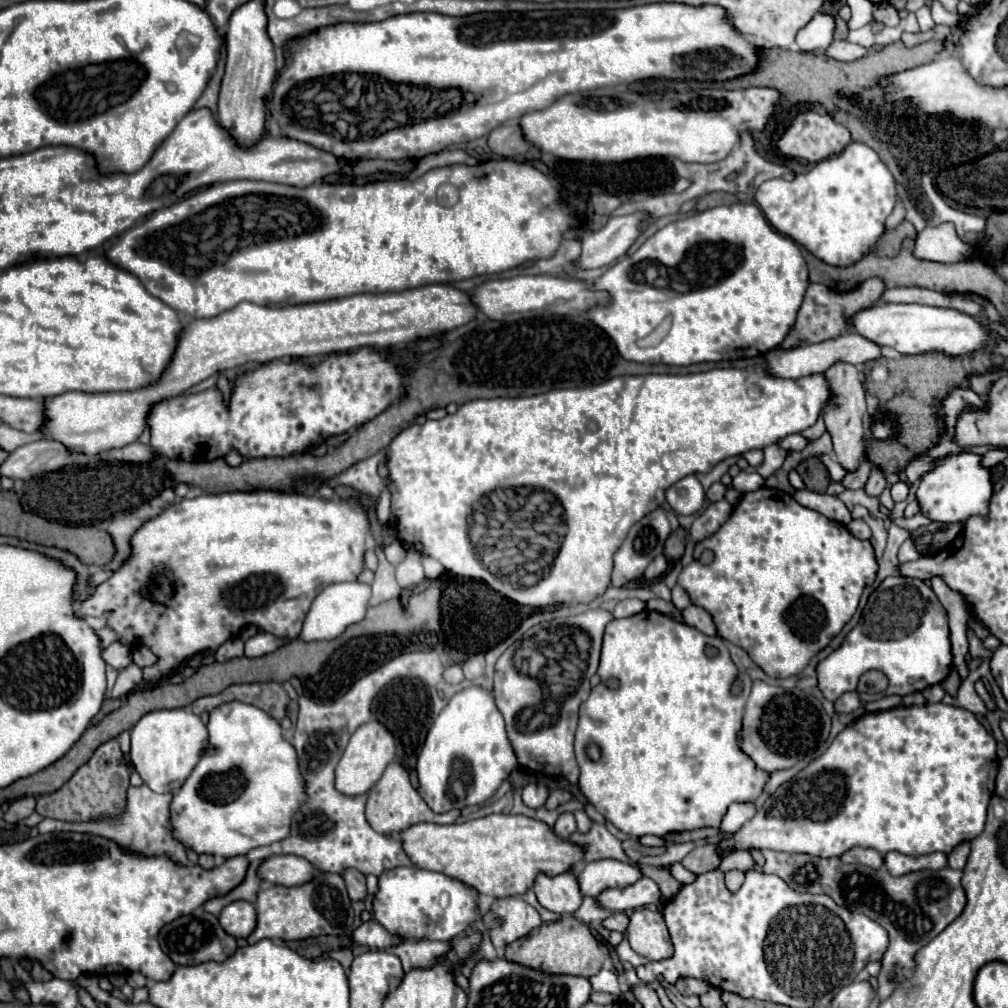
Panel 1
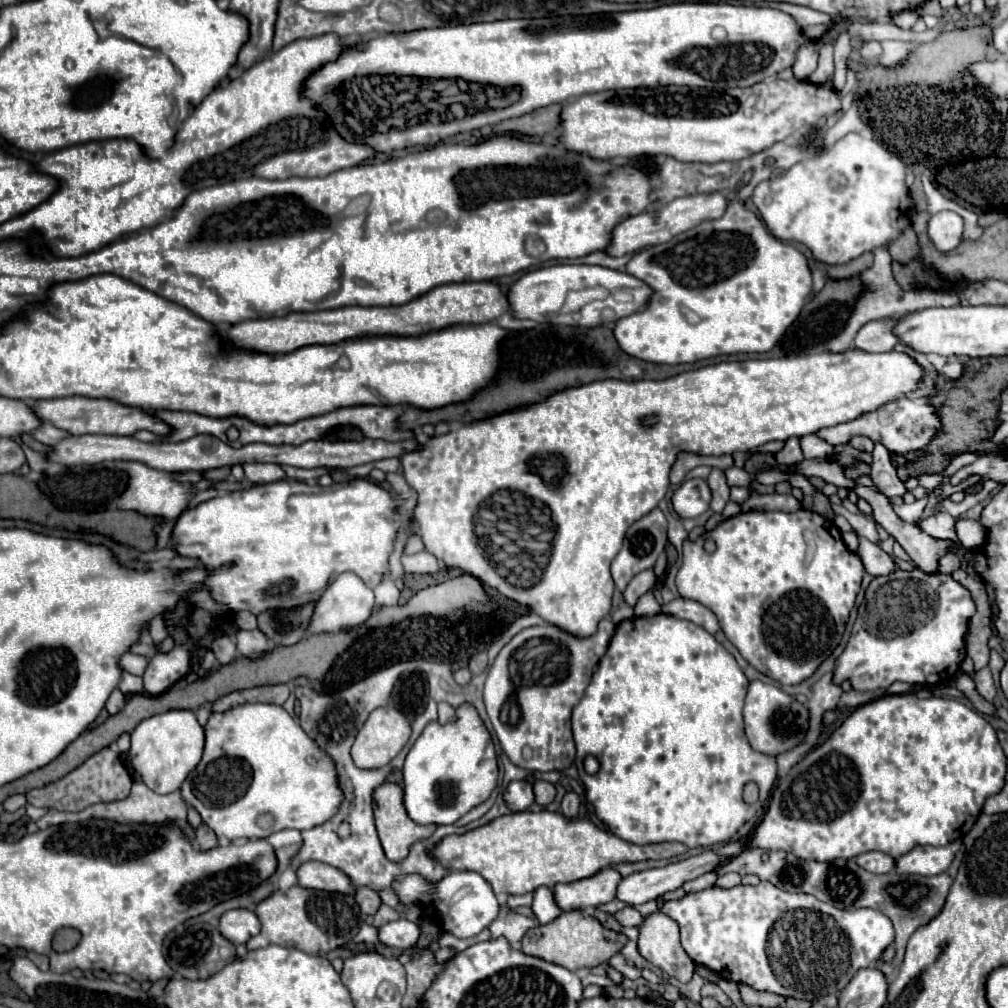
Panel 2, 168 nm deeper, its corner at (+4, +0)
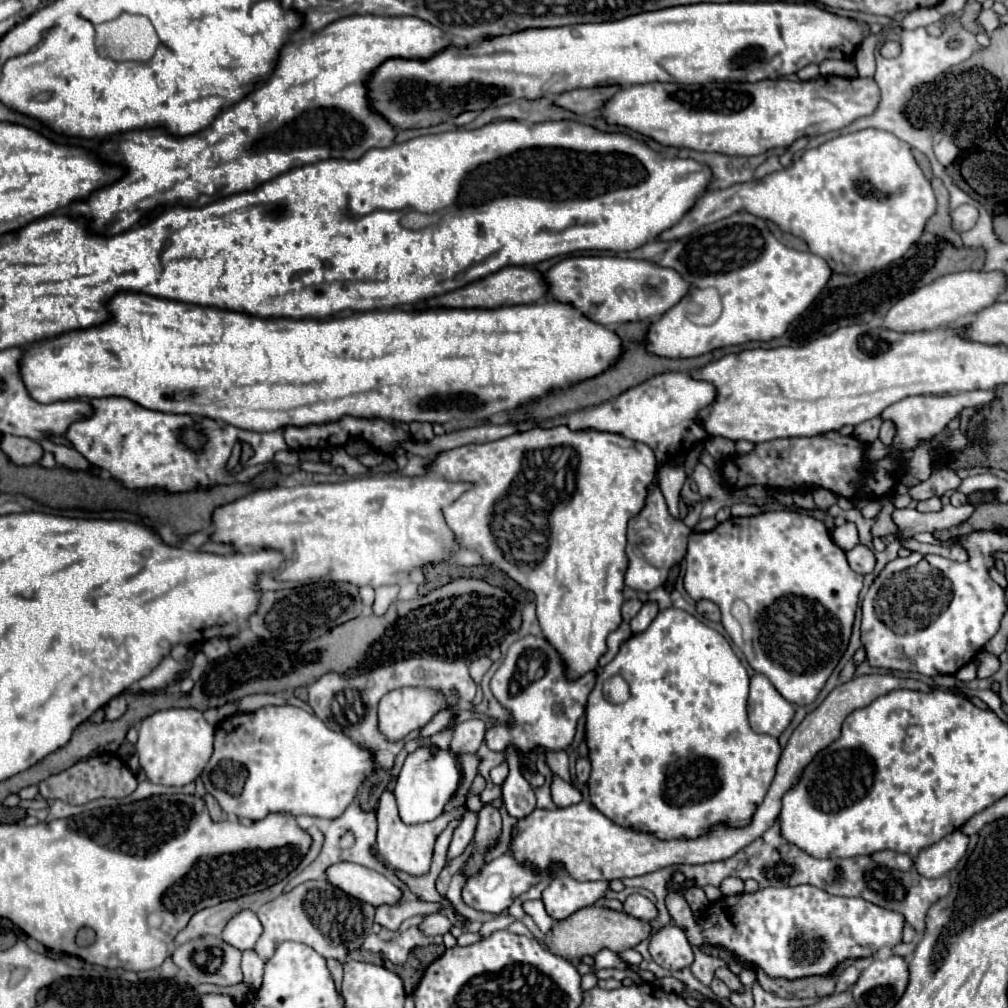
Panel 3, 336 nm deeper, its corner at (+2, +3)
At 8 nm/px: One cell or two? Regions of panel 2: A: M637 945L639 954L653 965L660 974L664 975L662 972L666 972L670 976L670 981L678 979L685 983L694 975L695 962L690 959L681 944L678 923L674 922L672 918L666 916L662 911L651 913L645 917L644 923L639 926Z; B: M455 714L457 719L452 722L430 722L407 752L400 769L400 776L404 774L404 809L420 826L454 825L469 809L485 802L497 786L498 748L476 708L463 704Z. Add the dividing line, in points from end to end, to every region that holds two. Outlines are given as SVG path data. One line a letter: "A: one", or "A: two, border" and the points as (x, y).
A: one
B: one

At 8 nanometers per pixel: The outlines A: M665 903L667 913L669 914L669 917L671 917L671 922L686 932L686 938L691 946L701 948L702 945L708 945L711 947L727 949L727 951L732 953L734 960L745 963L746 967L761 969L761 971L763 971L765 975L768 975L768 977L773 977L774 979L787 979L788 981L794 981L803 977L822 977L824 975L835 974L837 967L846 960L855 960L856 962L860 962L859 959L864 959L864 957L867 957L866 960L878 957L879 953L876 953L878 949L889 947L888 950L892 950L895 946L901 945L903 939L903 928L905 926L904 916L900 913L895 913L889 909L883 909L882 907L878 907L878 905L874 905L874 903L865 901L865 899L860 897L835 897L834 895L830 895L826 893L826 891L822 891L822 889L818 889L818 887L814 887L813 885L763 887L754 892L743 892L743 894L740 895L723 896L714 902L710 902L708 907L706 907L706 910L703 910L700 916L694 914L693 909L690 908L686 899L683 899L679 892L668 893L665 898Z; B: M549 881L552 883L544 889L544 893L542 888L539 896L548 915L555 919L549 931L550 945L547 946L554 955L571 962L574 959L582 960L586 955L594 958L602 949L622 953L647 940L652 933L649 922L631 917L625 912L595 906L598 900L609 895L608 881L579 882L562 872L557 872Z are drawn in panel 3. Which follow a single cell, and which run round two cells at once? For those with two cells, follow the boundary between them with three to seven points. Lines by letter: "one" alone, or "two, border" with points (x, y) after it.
A: one
B: two, border (594, 906), (583, 906), (564, 918), (555, 920)

